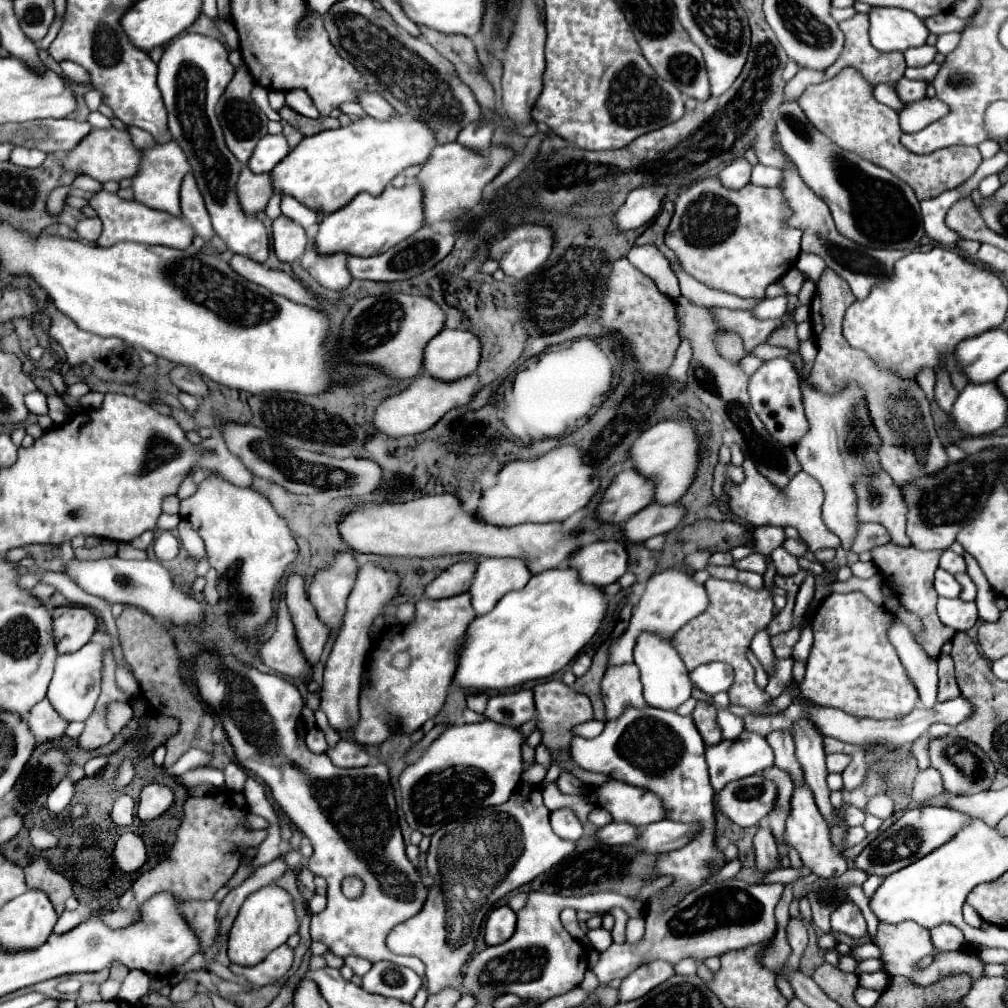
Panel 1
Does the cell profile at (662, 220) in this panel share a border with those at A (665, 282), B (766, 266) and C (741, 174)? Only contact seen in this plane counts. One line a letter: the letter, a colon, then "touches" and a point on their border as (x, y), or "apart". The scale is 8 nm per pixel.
A: touches (645, 244)
B: touches (669, 221)
C: apart

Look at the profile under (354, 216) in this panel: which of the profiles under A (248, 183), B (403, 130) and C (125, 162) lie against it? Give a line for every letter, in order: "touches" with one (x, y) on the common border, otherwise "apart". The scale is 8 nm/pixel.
A: apart
B: touches (354, 198)
C: apart

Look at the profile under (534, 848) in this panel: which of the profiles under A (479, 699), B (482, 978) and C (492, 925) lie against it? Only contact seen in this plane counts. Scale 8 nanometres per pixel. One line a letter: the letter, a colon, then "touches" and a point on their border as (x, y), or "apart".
A: apart
B: touches (462, 972)
C: touches (489, 911)

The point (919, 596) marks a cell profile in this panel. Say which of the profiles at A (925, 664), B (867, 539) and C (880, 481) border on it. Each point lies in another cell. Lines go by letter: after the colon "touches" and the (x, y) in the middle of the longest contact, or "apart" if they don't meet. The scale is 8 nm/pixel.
A: touches (923, 649)
B: touches (880, 546)
C: touches (898, 544)

